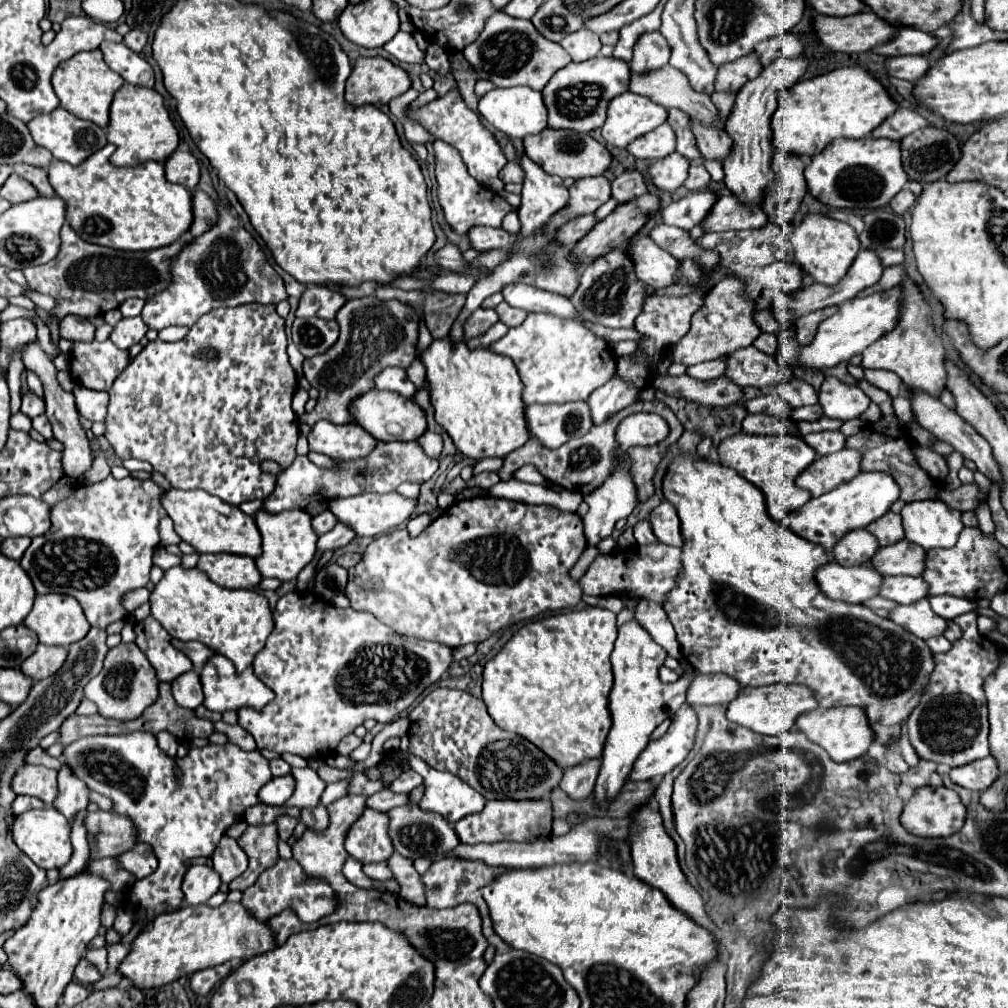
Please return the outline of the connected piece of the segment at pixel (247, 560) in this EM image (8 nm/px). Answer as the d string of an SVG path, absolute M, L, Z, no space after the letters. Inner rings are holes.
M200 555L198 567L210 577L210 581L226 589L256 589L262 579L254 559L246 555Z

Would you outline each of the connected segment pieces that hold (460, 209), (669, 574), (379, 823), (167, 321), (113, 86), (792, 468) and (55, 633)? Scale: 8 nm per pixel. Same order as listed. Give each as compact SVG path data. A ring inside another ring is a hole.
M436 141L434 143L434 151L436 151L436 183L438 183L438 201L442 205L444 211L444 219L446 223L452 227L454 233L458 235L466 235L472 227L476 225L488 225L488 227L500 227L502 219L508 211L512 211L514 207L510 207L502 197L498 197L494 191L482 187L476 179L472 179L466 171L466 165L462 163L458 151L454 151L454 147Z
M652 543L652 545L636 545L630 549L616 549L614 553L598 553L596 559L590 563L586 573L580 579L580 587L586 595L636 595L638 599L648 599L658 605L664 605L666 595L676 587L676 579L682 571L680 563L682 549Z
M364 809L360 819L350 827L346 835L346 851L364 865L386 861L394 853L388 837L386 813Z
M220 203L218 211L218 223L210 231L206 231L206 235L188 243L186 251L182 251L182 255L174 259L170 287L146 301L142 309L142 321L148 325L148 329L166 329L170 325L194 325L202 315L208 313L202 307L204 297L212 301L210 309L244 303L276 305L288 299L282 277L266 261L266 255L262 253L254 237L244 227L240 227L238 219L228 207Z
M96 49L90 53L86 53L86 51L76 53L68 61L62 61L60 67L52 75L52 85L60 99L60 107L64 107L66 111L74 113L80 119L88 119L88 121L100 125L102 129L106 129L110 123L112 97L124 85L124 79L106 65L102 51Z
M738 433L724 439L718 445L718 457L722 465L732 467L738 475L748 479L764 493L766 511L774 521L782 521L790 511L802 507L806 501L812 499L810 491L800 489L796 485L796 477L800 475L802 469L806 469L816 459L816 451L794 435L760 437L760 435ZM794 447L798 447L798 451L794 451Z
M59 593L38 595L24 625L38 635L40 643L62 647L80 641L90 631L80 603L70 595Z

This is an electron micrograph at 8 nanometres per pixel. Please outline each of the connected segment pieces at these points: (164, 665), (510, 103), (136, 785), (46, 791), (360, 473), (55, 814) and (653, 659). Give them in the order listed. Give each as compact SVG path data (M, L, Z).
M152 615L136 623L134 631L138 635L136 645L142 649L142 653L156 669L156 675L160 681L170 683L178 675L194 669L194 663L182 651L172 647L168 631Z
M496 87L480 99L478 111L492 127L496 127L498 131L502 131L510 137L516 137L516 139L524 139L526 135L540 133L542 129L546 129L546 121L548 121L548 111L542 101L542 93L538 93L530 87L512 87L512 89Z
M134 731L128 735L92 735L80 737L74 743L64 747L60 757L64 765L72 769L72 773L82 779L92 791L112 799L112 811L126 815L132 819L136 829L136 841L148 843L158 857L158 869L144 879L136 880L131 887L129 898L134 905L134 915L152 921L160 913L170 913L180 909L184 901L182 893L182 875L186 873L186 859L192 857L210 857L220 841L220 837L228 831L228 827L240 821L248 807L262 803L258 799L258 791L272 779L268 759L262 757L260 751L244 751L234 743L194 747L186 757L170 757L162 749L158 749L156 737L146 731Z
M22 765L12 779L12 791L16 795L32 795L50 805L58 795L56 769L44 765Z
M378 441L374 451L364 459L354 459L354 461L332 459L332 461L336 463L334 469L320 469L314 463L310 463L310 459L304 455L304 457L296 457L286 471L278 471L274 461L263 461L261 469L277 475L278 479L274 493L264 501L264 509L270 513L280 513L280 511L306 509L308 503L322 501L322 499L330 501L336 497L360 495L366 491L390 493L390 491L396 491L396 487L404 481L422 485L438 471L438 465L440 465L438 459L428 457L416 441L410 441L410 443Z
M54 807L32 809L32 811L24 811L22 815L16 815L14 823L12 823L12 839L20 847L20 851L26 853L42 869L58 869L62 865L66 865L72 855L70 823Z
M636 619L624 623L618 629L616 647L612 651L614 685L608 695L612 727L604 743L602 767L600 767L596 787L594 787L594 797L602 807L620 793L630 773L630 767L634 765L634 759L638 759L640 751L648 745L650 733L664 719L672 717L674 711L686 701L686 692L695 677L695 670L685 658L681 658L679 662L684 670L683 675L674 683L662 683L658 679L658 669L662 667L666 655L668 653L656 641L652 641L652 637L638 625Z

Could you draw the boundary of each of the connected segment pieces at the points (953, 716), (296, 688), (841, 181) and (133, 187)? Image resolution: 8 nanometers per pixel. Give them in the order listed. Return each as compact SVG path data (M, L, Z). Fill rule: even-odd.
M974 611L956 617L962 637L952 643L950 651L934 655L934 671L926 693L908 717L908 735L918 757L934 763L946 763L948 767L960 767L962 763L990 755L988 711L984 707L986 697L982 683L992 671L996 671L1000 652L982 645L984 639L976 627L976 619L978 615Z
M288 593L280 597L274 609L274 631L270 633L266 647L254 657L252 669L268 687L274 689L276 697L262 709L242 707L238 709L238 723L254 737L258 749L270 749L276 753L294 753L304 759L324 757L336 751L336 745L366 719L378 723L390 723L408 709L414 699L430 685L440 681L454 663L454 649L436 643L422 641L394 633L390 627L380 623L370 613L354 609L338 609L318 595Z
M836 139L832 145L828 145L822 153L812 157L812 163L804 169L804 177L808 183L810 193L820 199L826 205L838 207L838 209L878 209L890 203L890 199L906 185L908 175L902 169L902 157L900 157L900 143L892 139Z
M108 143L90 155L82 165L74 167L64 161L52 161L48 179L56 195L66 201L66 219L90 243L124 251L150 251L172 245L192 225L192 191L174 185L164 177L164 165L146 161L138 167L114 167L110 155L116 151Z

